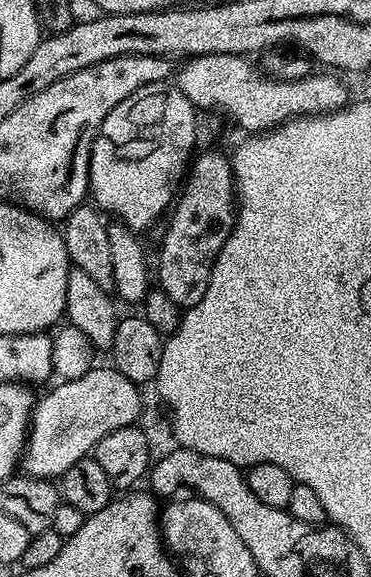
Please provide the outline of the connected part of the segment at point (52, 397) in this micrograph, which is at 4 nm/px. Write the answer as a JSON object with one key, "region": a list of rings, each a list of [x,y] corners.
{"region":[[[93,368],[77,379],[61,381],[33,405],[22,455],[23,473],[35,478],[59,479],[80,458],[89,457],[102,436],[137,421],[141,387],[122,376],[122,372],[107,369]]]}

